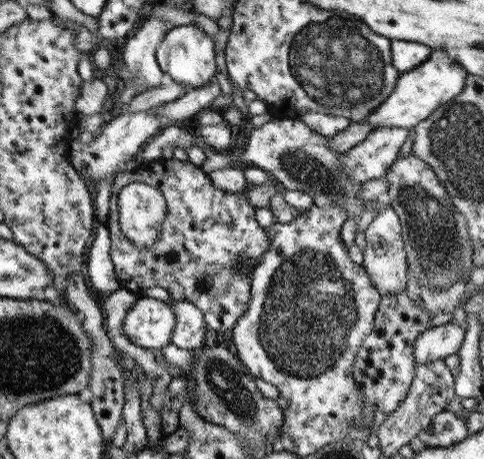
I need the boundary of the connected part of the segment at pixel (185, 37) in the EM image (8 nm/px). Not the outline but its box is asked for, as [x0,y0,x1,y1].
[154,25,216,89]

